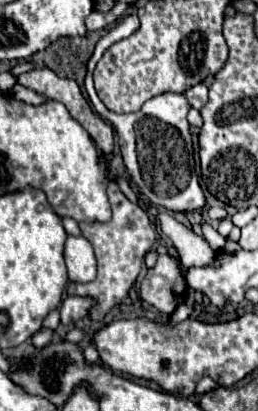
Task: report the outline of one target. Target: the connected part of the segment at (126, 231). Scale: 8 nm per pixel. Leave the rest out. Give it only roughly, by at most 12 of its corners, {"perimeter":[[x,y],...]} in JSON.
{"perimeter":[[117,183],[107,187],[113,217],[79,223],[93,245],[97,277],[69,283],[91,295],[99,321],[129,295],[157,231]]}

